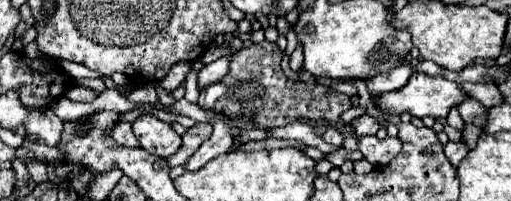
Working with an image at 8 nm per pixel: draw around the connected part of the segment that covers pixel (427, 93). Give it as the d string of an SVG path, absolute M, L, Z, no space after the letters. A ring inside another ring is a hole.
M414 73L402 89L380 93L380 97L376 99L376 107L382 109L384 113L402 115L406 111L406 113L420 117L420 119L424 119L424 117L442 119L442 117L448 115L452 105L460 105L464 99L466 99L466 93L460 89L458 83L446 81L444 77L428 77L424 73Z

